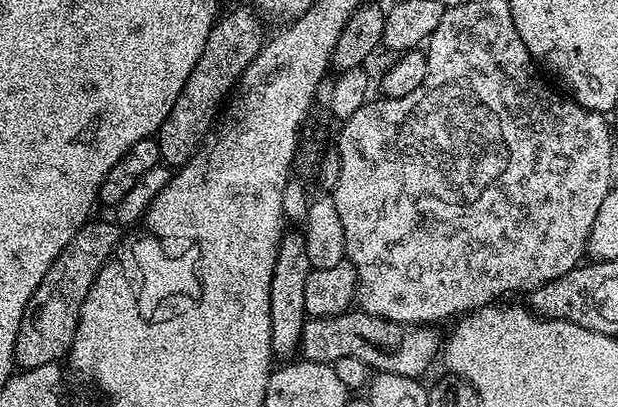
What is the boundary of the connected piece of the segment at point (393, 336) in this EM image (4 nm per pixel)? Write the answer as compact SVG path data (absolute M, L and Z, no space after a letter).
M351 308L344 314L331 318L310 318L302 329L300 354L307 362L333 364L341 357L362 361L371 371L399 374L421 379L422 373L439 357L444 345L438 339L437 329L426 324L393 322L380 316L372 316L361 308Z

